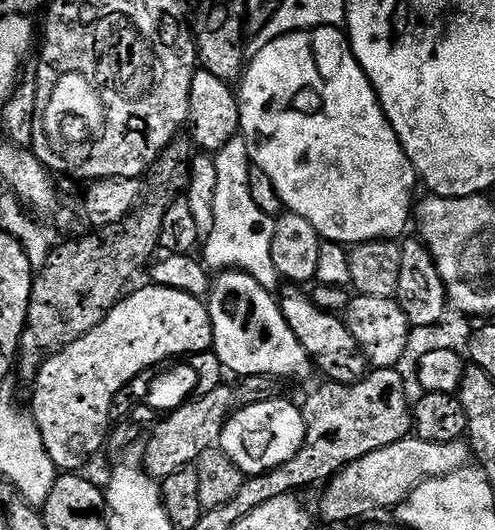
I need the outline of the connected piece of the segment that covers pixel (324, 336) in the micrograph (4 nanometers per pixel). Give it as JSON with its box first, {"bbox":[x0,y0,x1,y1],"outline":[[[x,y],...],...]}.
{"bbox":[278,286,370,384],"outline":[[[284,286],[279,289],[278,303],[286,326],[294,330],[294,338],[306,350],[313,369],[324,375],[325,381],[333,384],[353,384],[368,375],[370,365],[358,342],[347,328],[345,321],[337,313],[318,308],[311,295],[300,286]]]}

